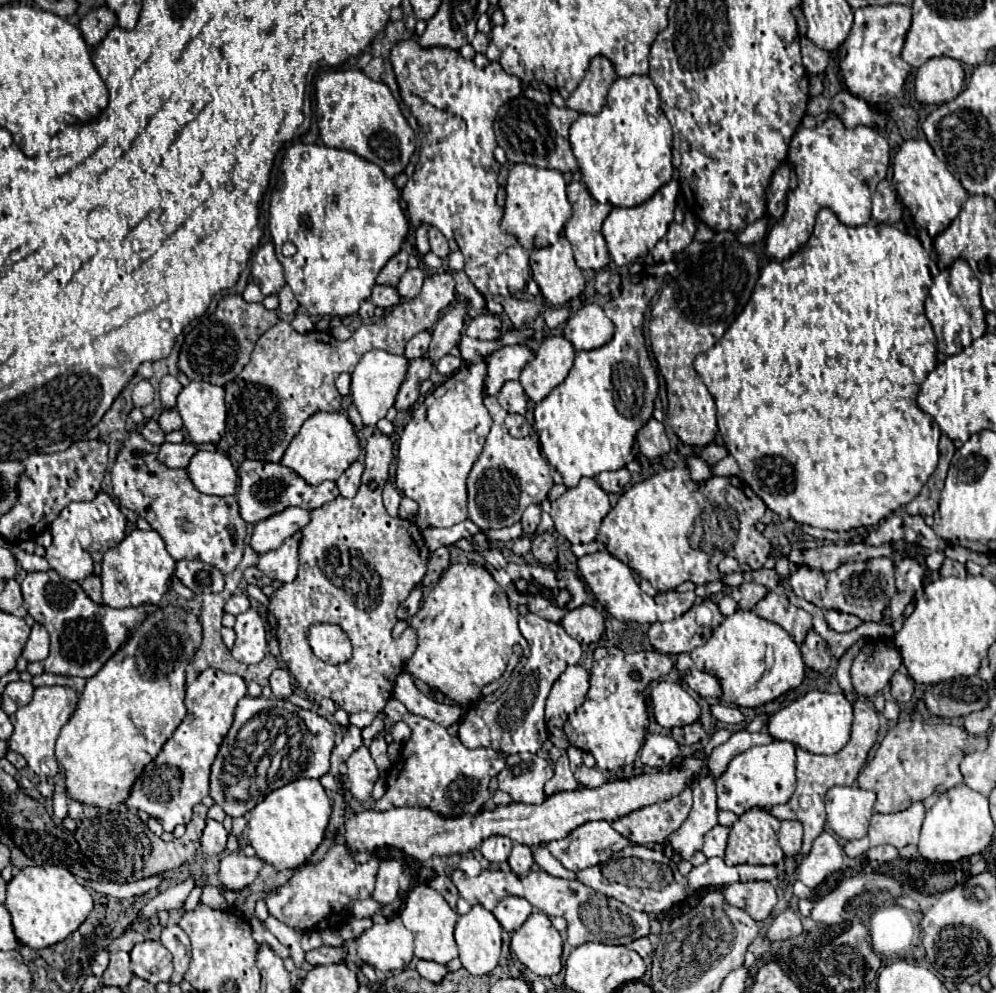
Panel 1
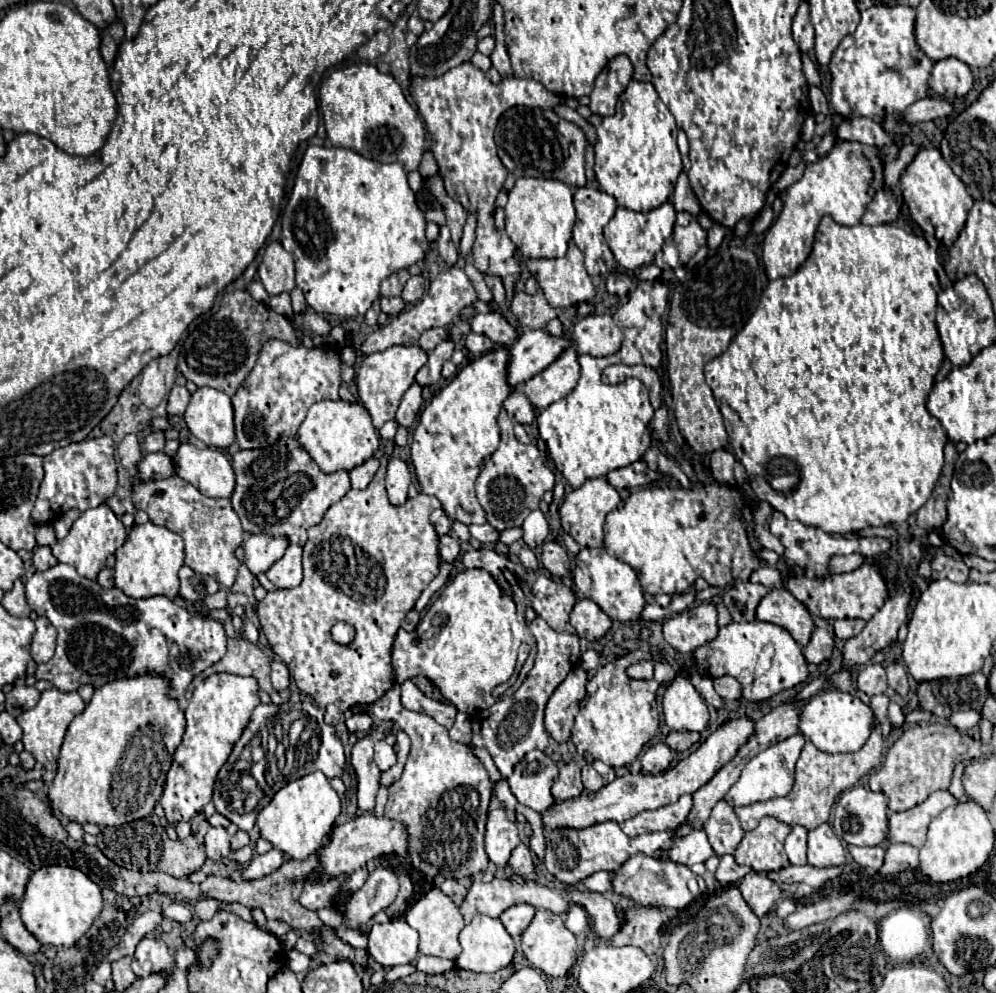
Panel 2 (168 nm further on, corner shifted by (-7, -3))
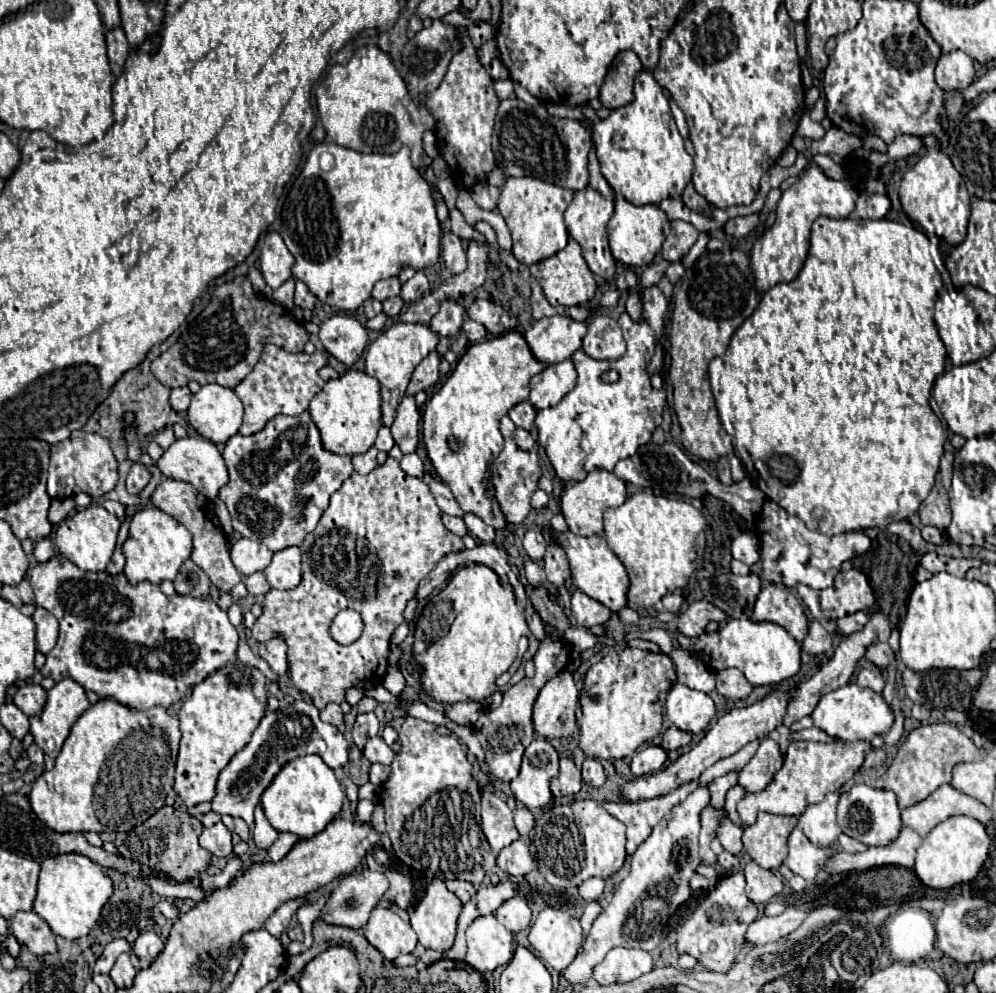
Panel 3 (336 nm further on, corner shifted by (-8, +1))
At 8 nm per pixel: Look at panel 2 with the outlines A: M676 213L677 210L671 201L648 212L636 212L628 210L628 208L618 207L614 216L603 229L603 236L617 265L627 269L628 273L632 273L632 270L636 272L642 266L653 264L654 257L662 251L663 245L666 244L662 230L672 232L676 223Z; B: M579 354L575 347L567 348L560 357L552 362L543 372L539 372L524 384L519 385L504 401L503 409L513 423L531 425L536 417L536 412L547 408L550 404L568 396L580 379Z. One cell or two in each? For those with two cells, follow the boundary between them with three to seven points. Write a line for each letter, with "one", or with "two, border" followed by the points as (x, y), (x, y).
A: one
B: two, border (518, 387), (519, 391), (537, 410)

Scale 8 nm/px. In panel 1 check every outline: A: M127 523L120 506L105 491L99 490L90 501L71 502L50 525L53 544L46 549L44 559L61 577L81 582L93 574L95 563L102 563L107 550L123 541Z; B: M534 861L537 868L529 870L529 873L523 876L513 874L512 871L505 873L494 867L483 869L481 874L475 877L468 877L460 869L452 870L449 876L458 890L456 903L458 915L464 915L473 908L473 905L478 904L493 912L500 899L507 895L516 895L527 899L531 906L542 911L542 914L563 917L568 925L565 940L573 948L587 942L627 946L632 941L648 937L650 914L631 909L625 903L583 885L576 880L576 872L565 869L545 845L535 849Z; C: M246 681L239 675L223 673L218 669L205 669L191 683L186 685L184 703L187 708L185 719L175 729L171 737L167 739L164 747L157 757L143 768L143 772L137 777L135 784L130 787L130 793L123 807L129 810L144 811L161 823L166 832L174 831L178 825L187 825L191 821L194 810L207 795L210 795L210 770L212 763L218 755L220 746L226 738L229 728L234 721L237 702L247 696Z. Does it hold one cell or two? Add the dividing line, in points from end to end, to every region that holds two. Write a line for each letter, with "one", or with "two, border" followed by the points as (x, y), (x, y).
A: one
B: two, border (536, 868), (544, 870), (553, 876), (575, 880)
C: one

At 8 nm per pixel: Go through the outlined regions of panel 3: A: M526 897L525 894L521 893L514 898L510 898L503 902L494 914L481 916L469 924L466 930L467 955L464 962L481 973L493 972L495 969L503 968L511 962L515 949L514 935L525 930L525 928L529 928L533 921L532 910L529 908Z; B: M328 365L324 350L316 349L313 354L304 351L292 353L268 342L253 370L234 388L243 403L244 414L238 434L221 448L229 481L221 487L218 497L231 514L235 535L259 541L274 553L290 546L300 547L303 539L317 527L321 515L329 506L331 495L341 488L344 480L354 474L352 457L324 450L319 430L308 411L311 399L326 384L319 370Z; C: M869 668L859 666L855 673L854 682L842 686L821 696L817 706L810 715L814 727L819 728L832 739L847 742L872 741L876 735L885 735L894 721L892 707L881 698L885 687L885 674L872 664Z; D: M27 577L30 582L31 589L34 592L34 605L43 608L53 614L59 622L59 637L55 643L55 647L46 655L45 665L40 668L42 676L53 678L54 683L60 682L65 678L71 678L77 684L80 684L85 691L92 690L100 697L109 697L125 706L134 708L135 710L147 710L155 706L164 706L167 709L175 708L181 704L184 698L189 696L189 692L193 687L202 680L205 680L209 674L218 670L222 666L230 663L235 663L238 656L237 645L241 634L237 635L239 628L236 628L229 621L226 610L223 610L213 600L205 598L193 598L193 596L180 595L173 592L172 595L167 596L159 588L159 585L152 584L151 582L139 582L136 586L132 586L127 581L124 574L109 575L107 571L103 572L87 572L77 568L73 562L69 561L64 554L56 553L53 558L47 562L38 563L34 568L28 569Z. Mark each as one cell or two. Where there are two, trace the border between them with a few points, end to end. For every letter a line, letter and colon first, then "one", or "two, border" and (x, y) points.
A: two, border (493, 915), (504, 925), (514, 934)
B: two, border (307, 411), (296, 415), (280, 413), (255, 433), (238, 433)
C: two, border (854, 682), (858, 685), (869, 687), (879, 695)
D: one

